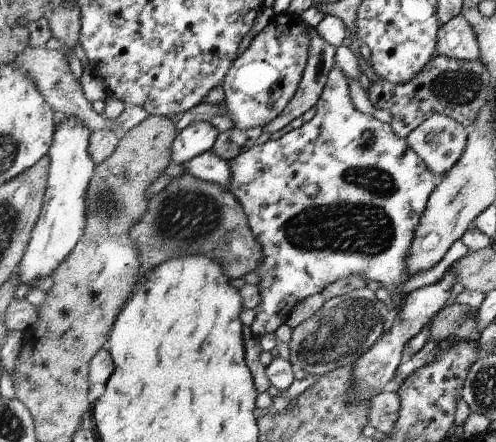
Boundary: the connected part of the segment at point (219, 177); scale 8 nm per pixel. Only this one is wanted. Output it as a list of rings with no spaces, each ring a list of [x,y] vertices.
[[[211,150],[199,154],[198,157],[192,158],[189,162],[184,162],[182,165],[186,173],[190,173],[200,180],[212,182],[212,184],[222,184],[224,190],[228,190],[230,166]]]

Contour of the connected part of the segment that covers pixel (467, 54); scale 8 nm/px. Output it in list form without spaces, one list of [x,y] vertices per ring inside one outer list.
[[[460,14],[440,26],[436,50],[438,54],[456,60],[478,60],[478,35],[467,18]]]

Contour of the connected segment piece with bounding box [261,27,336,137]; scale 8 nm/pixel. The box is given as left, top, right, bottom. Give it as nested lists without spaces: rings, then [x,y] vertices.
[[[314,27],[310,29],[310,35],[312,36],[310,56],[298,93],[291,102],[288,102],[287,108],[284,108],[281,114],[278,114],[272,122],[261,127],[262,132],[271,133],[274,137],[277,136],[290,122],[303,116],[306,110],[310,110],[320,100],[327,76],[336,63],[334,60],[335,47],[327,39],[323,39]]]

